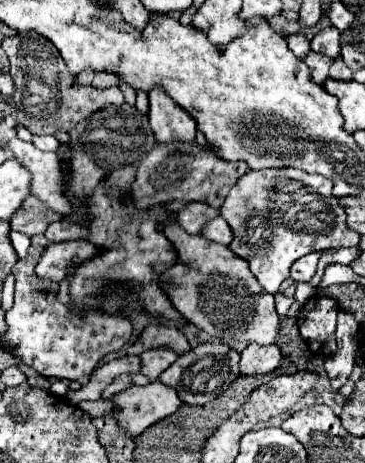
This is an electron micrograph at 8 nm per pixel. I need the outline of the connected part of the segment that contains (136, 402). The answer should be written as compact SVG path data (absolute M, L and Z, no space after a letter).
M158 379L152 381L152 383L146 385L146 387L134 385L134 387L126 389L126 391L122 391L122 393L114 395L114 397L108 399L108 401L98 399L98 401L82 401L82 403L78 403L78 407L80 407L88 417L92 417L92 419L94 419L94 417L104 417L104 415L108 415L108 413L112 411L112 407L120 407L118 425L120 425L122 429L126 429L132 437L138 437L144 429L148 429L148 427L154 425L156 421L160 421L160 419L164 419L164 417L176 413L180 405L182 405L182 401L180 401L178 393L176 393L174 389L162 385Z

